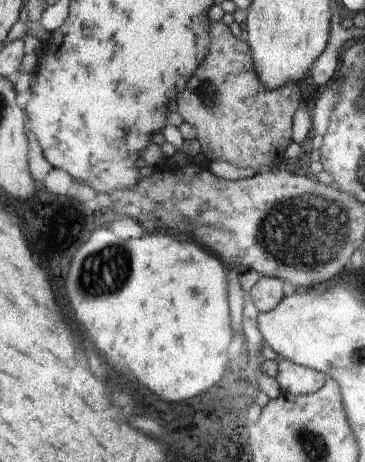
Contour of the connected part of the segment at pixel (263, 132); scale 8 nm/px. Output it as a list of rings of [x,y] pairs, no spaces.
[[[211,21],[209,33],[211,43],[206,58],[190,77],[186,88],[175,98],[178,114],[184,123],[196,129],[201,153],[210,162],[225,160],[238,168],[254,170],[261,166],[278,167],[293,150],[292,118],[303,100],[298,84],[288,83],[279,89],[265,89],[257,79],[248,43],[234,37],[229,26],[222,21]]]

